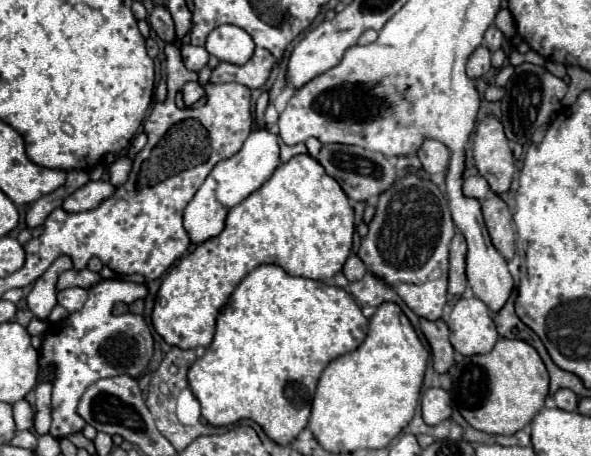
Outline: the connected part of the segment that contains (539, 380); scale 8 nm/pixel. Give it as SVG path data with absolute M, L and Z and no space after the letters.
M499 339L491 353L463 357L451 369L455 407L479 431L513 435L531 423L549 395L549 375L535 347L521 339Z

